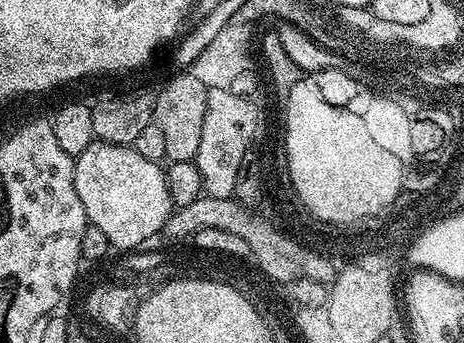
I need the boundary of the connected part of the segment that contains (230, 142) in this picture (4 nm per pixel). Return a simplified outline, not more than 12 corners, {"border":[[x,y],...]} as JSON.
{"border":[[230,88],[208,91],[194,158],[206,195],[231,191],[261,112]]}

